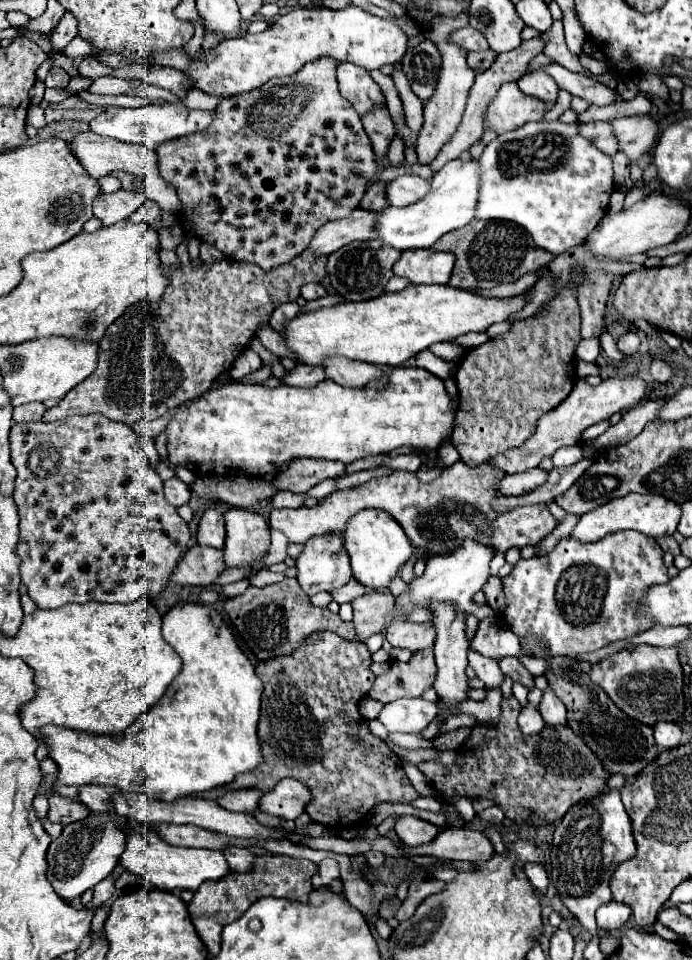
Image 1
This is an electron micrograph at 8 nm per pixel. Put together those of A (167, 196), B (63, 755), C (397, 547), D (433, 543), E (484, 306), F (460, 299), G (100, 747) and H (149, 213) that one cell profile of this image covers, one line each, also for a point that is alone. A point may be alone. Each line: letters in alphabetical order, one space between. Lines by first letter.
A
B G
C
D
E F
H

